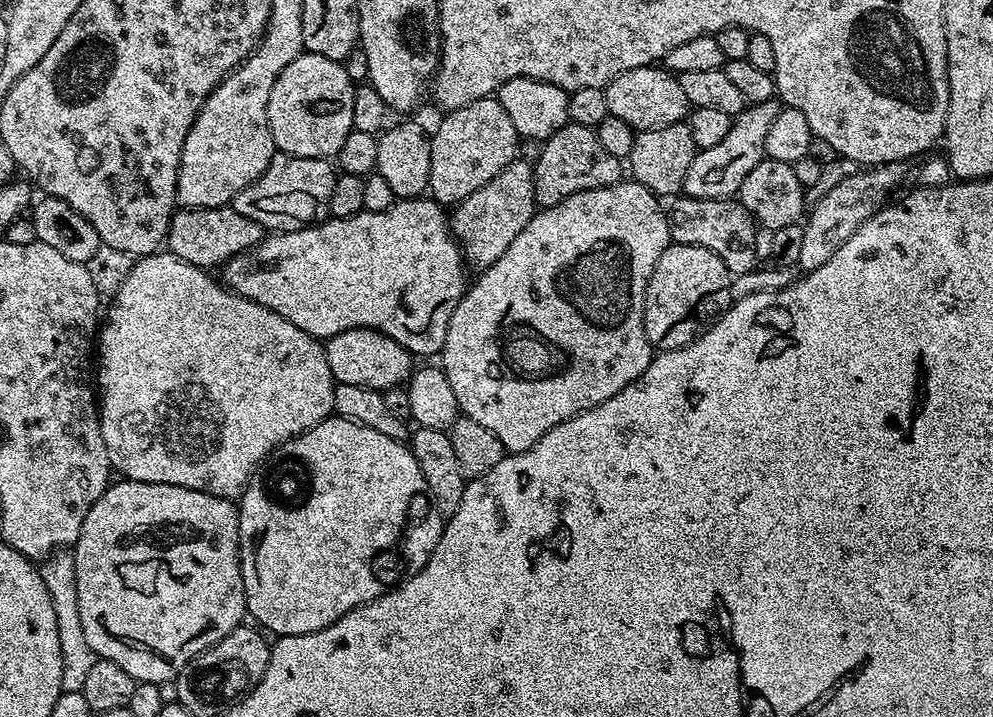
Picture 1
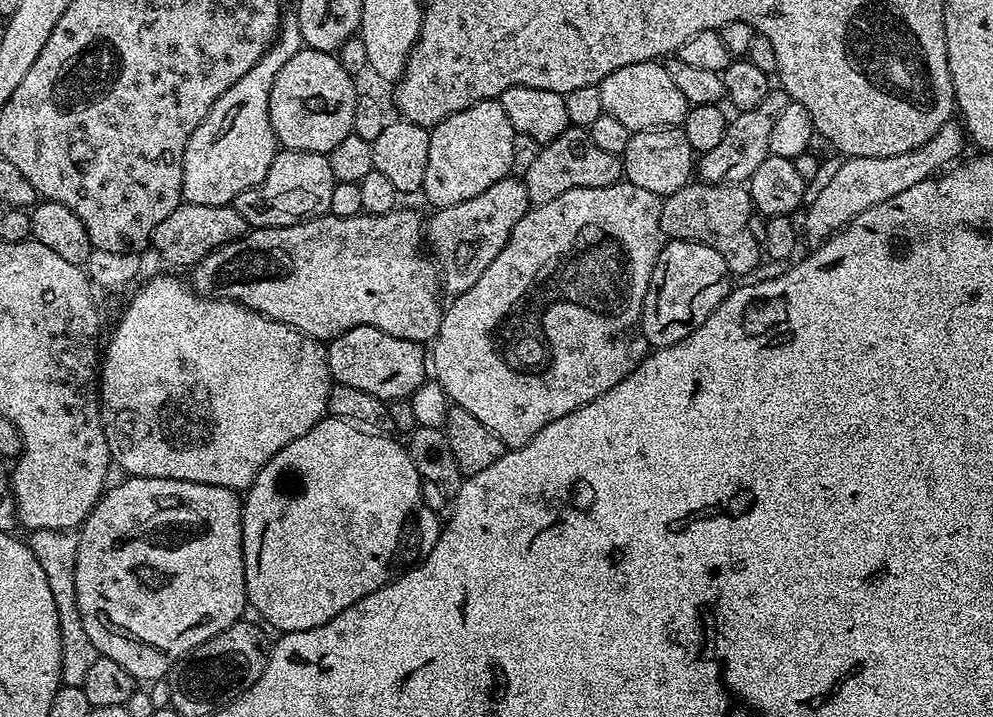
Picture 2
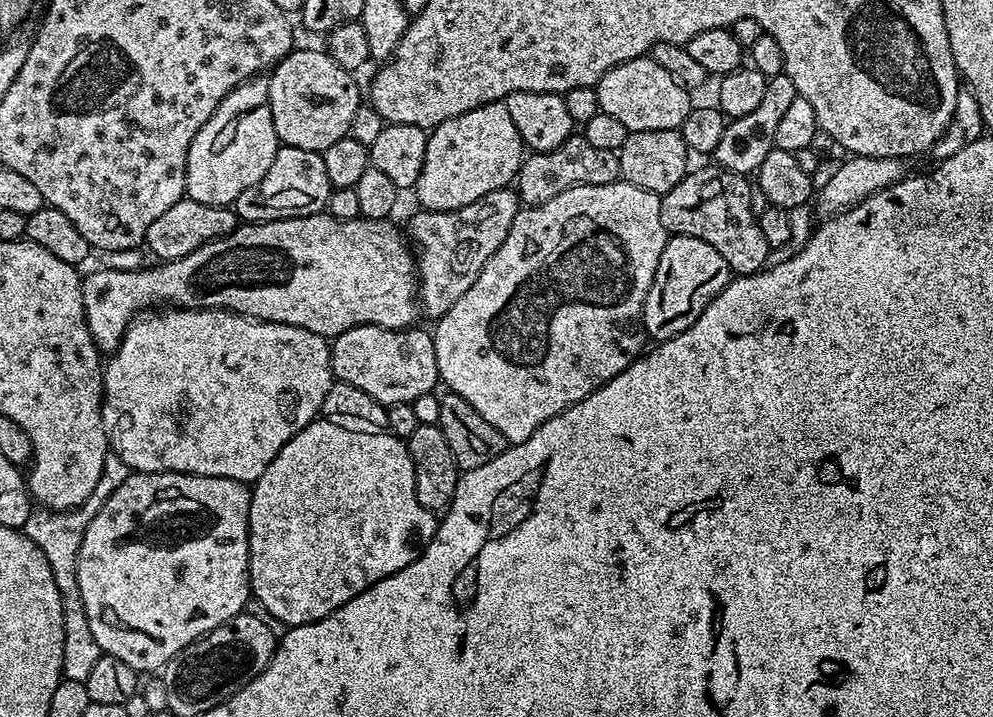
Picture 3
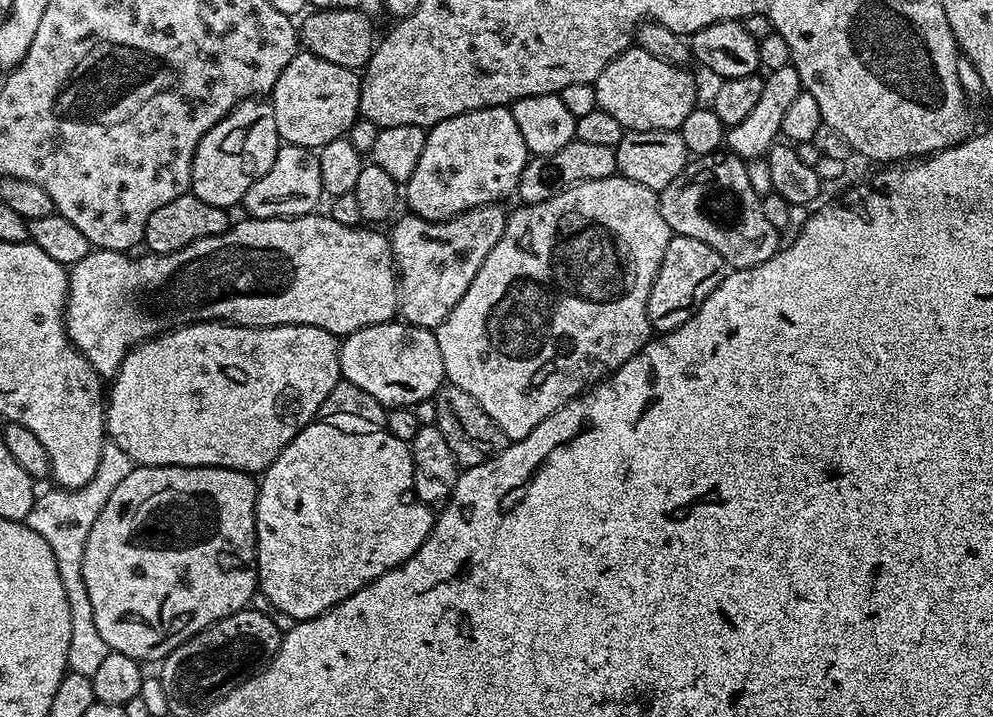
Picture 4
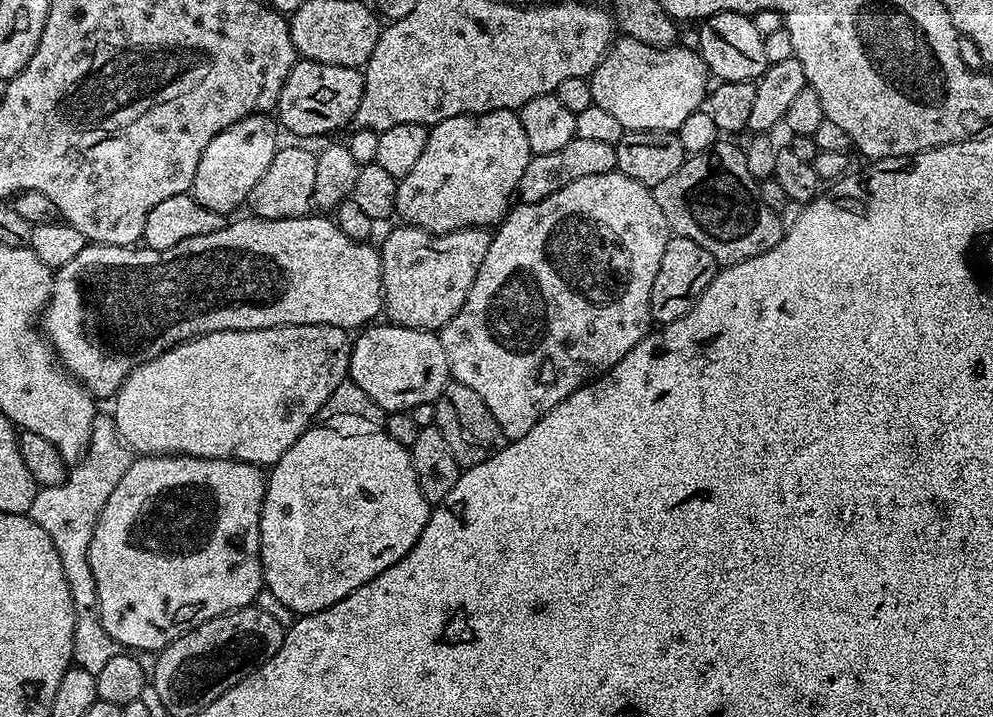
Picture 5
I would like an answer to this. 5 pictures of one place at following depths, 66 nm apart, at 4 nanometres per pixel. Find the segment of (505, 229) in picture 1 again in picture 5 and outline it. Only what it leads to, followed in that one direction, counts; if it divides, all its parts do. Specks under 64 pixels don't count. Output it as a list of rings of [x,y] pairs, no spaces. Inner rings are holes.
[[[411,226],[399,227],[378,244],[384,283],[383,315],[403,328],[439,330],[462,310],[474,278],[478,278],[482,258],[490,250],[492,232],[488,228],[427,232]]]

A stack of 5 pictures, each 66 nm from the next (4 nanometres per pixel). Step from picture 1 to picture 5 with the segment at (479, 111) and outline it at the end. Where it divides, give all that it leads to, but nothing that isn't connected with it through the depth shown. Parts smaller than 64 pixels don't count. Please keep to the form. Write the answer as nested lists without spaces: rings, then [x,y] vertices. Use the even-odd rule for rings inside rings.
[[[511,108],[446,118],[428,128],[426,146],[422,146],[418,162],[414,162],[410,174],[399,177],[395,215],[401,216],[405,225],[427,232],[453,232],[499,225],[510,211],[520,187],[522,170],[526,170],[532,157],[530,142],[526,142],[526,130],[522,130],[519,115]]]

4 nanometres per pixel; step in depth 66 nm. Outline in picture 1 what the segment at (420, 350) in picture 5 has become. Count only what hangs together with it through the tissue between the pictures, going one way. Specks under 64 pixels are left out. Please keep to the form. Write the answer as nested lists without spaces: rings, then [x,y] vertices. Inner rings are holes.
[[[355,328],[337,336],[327,337],[324,353],[336,384],[387,390],[401,387],[414,371],[412,353],[407,352],[398,342],[394,342],[394,338],[373,328]]]

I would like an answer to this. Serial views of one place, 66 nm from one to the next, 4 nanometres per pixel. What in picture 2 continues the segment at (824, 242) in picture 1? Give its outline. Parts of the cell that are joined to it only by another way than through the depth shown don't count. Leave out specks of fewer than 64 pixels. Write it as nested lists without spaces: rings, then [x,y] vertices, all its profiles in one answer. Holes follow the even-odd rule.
[[[953,118],[946,121],[930,142],[906,154],[890,154],[886,158],[850,156],[841,159],[834,170],[833,180],[819,192],[812,204],[807,205],[808,213],[802,216],[807,243],[819,246],[825,240],[831,240],[835,233],[858,218],[862,210],[870,210],[878,206],[878,202],[886,202],[886,198],[894,198],[894,194],[902,194],[902,190],[910,190],[910,186],[918,186],[918,182],[930,180],[941,170],[955,165],[965,155],[964,144],[964,125],[959,119]]]

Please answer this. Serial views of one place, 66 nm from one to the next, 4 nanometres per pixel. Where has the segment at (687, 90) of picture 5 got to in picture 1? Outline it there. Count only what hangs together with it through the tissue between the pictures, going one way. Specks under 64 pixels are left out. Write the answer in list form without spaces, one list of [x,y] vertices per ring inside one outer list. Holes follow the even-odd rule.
[[[660,66],[635,68],[634,70],[619,72],[608,83],[604,93],[606,94],[608,114],[614,118],[622,118],[622,122],[626,122],[637,130],[679,124],[690,111],[686,94],[682,94],[679,79]]]

